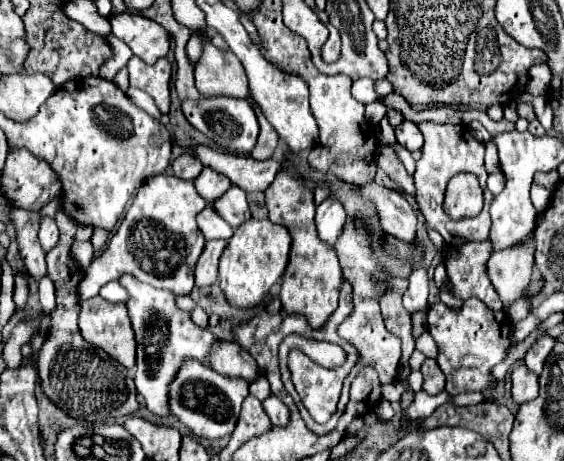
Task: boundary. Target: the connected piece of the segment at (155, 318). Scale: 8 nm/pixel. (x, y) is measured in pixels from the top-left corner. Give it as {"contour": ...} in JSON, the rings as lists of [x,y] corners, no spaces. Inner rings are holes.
{"contour":[[[124,276],[124,278],[120,278],[120,282],[132,294],[132,298],[128,300],[128,312],[130,312],[132,326],[136,332],[136,342],[138,342],[136,374],[134,374],[136,390],[152,414],[156,414],[158,418],[168,418],[168,416],[172,416],[172,412],[168,408],[168,398],[170,398],[168,392],[170,392],[172,378],[176,378],[176,374],[182,366],[182,360],[194,358],[200,364],[210,366],[208,356],[212,354],[212,350],[220,342],[220,338],[216,334],[212,334],[208,328],[196,326],[192,322],[190,314],[182,312],[176,306],[172,294],[168,294],[166,290],[156,290],[148,284],[138,282],[132,276]]]}

